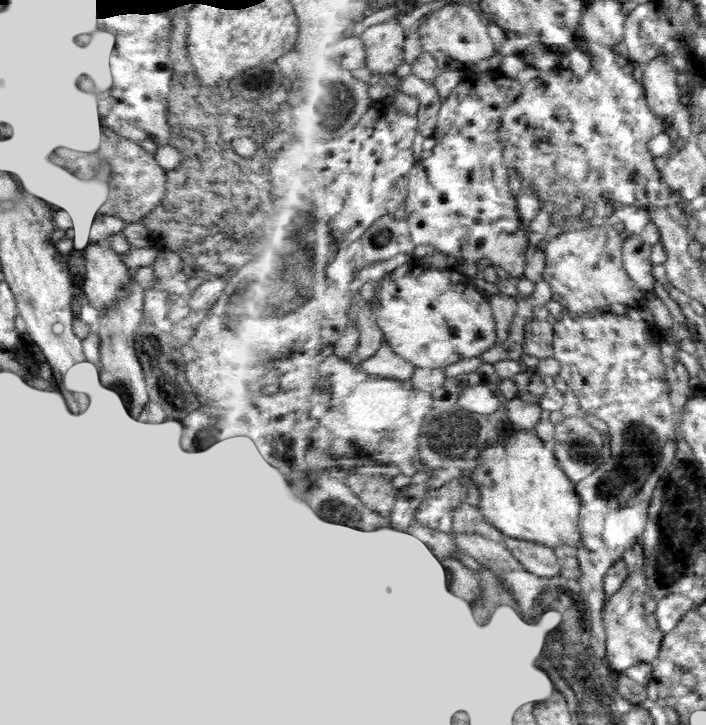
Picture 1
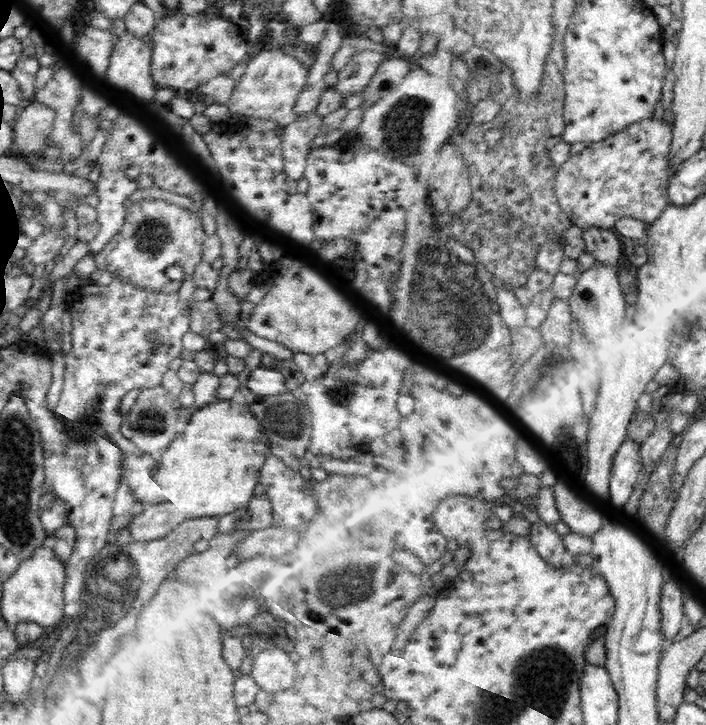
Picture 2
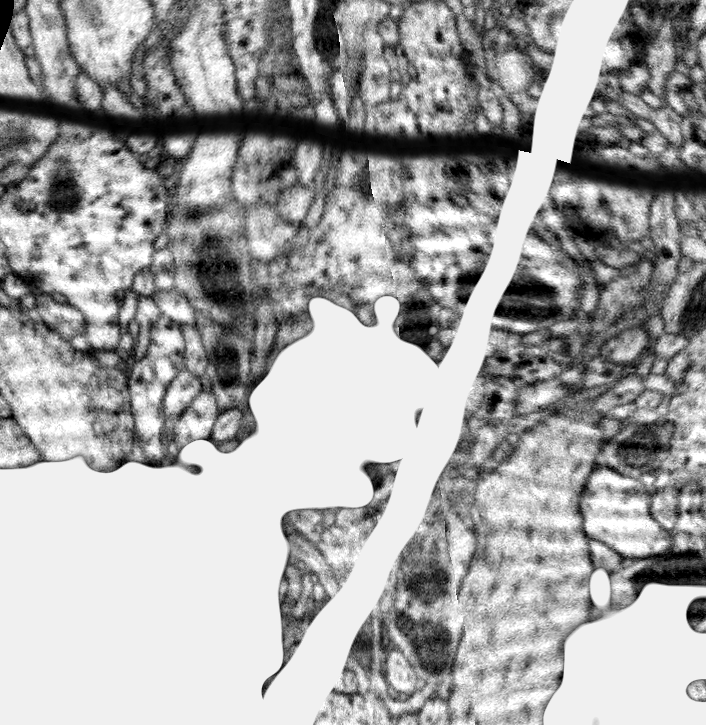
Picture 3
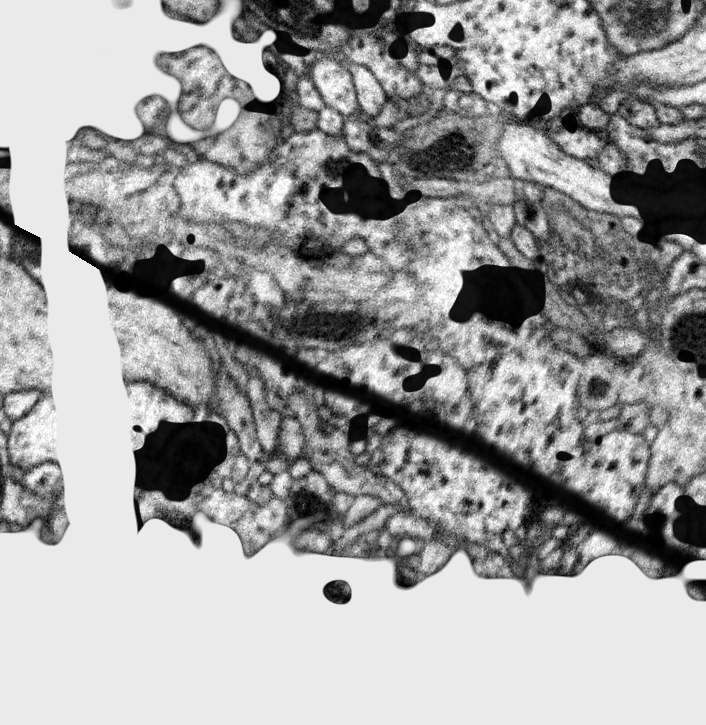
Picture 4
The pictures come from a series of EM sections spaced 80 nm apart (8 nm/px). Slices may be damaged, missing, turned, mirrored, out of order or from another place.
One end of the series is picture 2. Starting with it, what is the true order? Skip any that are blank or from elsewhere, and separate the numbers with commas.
2, 1, 4, 3

